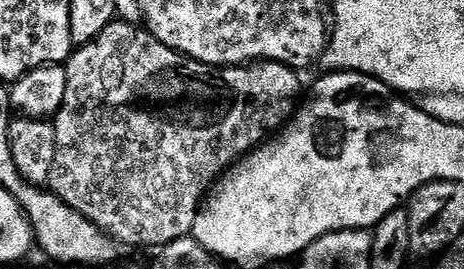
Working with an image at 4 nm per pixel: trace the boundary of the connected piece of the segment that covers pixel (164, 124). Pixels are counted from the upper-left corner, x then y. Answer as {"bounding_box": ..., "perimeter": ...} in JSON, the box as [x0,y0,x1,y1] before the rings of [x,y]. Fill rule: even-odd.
{"bounding_box":[50,19,300,246],"perimeter":[[[114,19],[93,42],[78,45],[72,51],[65,65],[67,81],[65,82],[65,102],[61,102],[53,121],[56,128],[56,161],[53,162],[50,191],[66,202],[77,214],[89,218],[108,236],[113,237],[120,245],[155,244],[162,246],[172,244],[183,236],[191,236],[195,230],[195,215],[199,205],[203,203],[216,180],[228,171],[240,158],[247,155],[253,148],[259,147],[268,138],[276,135],[295,115],[300,103],[299,76],[296,69],[287,64],[278,64],[272,60],[261,60],[253,64],[219,67],[203,64],[185,55],[184,52],[165,46],[151,31],[139,24],[128,24],[127,21]]]}

